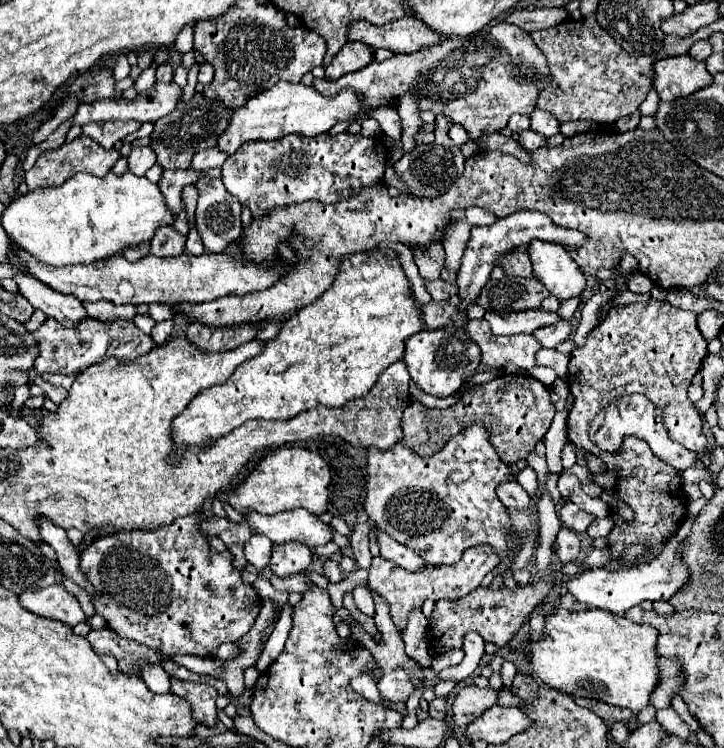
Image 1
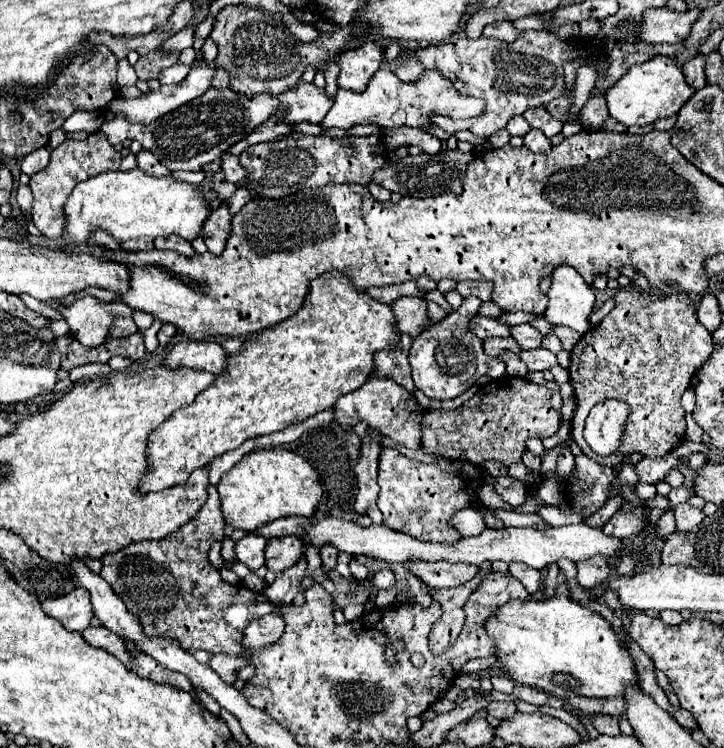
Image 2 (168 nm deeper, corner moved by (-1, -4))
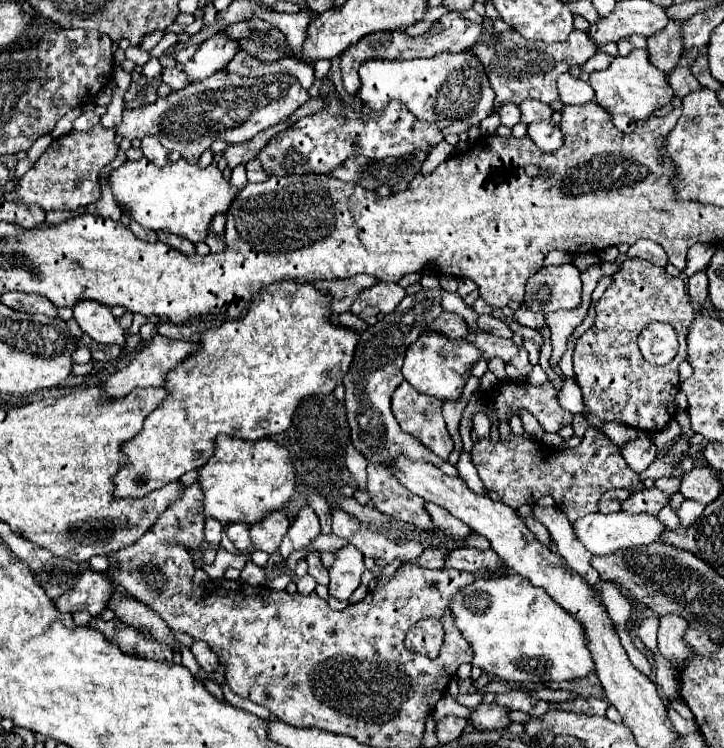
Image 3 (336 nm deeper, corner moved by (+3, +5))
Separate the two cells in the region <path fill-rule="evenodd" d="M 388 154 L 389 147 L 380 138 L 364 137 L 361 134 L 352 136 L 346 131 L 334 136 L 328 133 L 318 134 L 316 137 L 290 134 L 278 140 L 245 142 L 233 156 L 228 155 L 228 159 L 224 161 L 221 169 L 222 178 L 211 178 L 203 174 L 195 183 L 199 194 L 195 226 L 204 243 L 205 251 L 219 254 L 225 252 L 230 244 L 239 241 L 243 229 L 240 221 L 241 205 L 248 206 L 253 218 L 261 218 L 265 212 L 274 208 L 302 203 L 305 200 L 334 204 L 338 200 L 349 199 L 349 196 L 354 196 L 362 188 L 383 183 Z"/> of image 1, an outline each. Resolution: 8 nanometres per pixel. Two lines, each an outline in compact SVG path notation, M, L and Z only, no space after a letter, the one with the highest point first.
M346 131L334 136L323 133L316 137L290 134L278 140L245 142L233 156L228 155L228 159L224 161L221 179L226 191L236 196L240 205L248 206L253 218L261 218L265 212L274 208L305 200L334 204L338 200L349 199L349 196L354 196L362 188L383 183L388 154L389 147L377 137L364 137L361 134L352 136Z
M203 174L195 183L198 189L199 198L197 199L197 208L195 215L195 226L204 243L205 251L219 254L226 251L226 247L239 241L243 225L241 219L241 205L236 196L226 191L221 178L211 178Z

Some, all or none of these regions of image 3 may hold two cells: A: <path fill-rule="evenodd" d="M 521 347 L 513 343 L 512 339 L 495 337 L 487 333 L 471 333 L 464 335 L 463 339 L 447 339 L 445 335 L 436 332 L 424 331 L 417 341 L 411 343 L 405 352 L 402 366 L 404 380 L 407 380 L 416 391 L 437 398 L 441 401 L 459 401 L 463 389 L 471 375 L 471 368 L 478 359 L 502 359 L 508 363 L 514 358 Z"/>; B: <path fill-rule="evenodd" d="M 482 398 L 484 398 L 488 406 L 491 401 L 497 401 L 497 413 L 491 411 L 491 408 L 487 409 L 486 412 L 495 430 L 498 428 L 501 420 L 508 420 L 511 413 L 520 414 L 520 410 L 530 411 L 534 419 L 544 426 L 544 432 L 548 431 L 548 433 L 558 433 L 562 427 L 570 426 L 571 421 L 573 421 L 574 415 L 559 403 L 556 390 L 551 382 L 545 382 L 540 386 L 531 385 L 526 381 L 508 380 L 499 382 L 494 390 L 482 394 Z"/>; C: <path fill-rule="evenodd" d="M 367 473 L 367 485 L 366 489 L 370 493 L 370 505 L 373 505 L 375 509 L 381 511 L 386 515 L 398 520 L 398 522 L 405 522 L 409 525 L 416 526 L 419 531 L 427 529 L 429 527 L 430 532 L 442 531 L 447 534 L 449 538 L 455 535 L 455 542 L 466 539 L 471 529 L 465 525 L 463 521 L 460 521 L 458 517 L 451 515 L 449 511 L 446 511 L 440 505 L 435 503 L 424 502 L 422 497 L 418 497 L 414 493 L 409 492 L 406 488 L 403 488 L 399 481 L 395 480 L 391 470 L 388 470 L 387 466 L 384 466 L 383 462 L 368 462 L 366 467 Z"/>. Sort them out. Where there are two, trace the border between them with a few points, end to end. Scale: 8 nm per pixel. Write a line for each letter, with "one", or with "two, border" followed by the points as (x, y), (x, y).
A: two, border (463, 339), (471, 342), (481, 352), (482, 357)
B: one
C: two, border (424, 502), (424, 510), (429, 515), (434, 530)

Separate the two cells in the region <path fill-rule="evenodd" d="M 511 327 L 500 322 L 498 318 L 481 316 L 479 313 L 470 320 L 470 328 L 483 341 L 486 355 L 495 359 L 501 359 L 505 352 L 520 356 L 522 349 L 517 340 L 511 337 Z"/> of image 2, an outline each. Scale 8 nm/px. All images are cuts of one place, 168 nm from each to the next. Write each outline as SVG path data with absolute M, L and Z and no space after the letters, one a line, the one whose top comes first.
M479 313L476 316L472 316L470 320L471 330L482 341L491 336L500 338L511 337L511 327L509 324L500 322L498 318L481 316Z
M489 337L483 341L483 349L490 358L501 359L501 355L505 352L511 352L515 356L520 356L522 349L520 349L517 340L512 337L500 338Z

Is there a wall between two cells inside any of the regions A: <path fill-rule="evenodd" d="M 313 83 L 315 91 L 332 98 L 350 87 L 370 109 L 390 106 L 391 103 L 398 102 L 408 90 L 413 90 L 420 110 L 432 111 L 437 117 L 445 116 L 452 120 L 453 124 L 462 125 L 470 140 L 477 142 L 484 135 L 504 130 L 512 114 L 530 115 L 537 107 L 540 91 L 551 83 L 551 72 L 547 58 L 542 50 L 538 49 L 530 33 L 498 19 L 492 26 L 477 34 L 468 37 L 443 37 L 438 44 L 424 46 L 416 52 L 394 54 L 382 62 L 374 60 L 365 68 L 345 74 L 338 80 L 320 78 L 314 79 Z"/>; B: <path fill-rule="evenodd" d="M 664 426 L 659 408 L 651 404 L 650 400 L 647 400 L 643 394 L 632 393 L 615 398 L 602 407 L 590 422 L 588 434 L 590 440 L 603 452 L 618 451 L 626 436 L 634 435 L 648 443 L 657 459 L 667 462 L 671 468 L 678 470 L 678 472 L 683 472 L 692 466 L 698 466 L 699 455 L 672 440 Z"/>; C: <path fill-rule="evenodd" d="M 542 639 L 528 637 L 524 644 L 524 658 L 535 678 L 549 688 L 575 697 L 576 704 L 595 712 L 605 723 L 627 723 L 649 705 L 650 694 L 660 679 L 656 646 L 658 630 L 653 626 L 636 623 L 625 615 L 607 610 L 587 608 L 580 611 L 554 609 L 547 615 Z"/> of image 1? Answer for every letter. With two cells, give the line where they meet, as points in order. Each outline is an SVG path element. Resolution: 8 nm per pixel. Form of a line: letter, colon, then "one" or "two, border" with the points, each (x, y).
A: one
B: one
C: two, border (575, 697), (588, 697), (612, 705), (626, 707), (634, 717)

